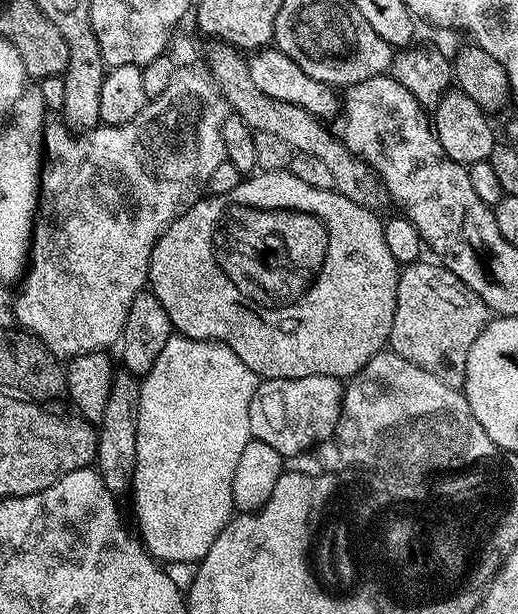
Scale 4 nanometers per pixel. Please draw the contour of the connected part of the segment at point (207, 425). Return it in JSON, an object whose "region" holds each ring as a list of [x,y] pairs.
{"region":[[[174,334],[158,362],[143,377],[138,410],[136,469],[132,475],[132,508],[136,511],[139,539],[153,560],[168,564],[195,565],[214,546],[220,531],[234,516],[232,479],[238,458],[252,439],[250,402],[256,393],[258,377],[224,344],[192,340]]]}

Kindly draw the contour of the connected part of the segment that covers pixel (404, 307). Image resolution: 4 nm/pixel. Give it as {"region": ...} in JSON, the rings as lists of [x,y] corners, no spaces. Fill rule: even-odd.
{"region":[[[439,263],[403,265],[398,282],[398,298],[394,306],[394,322],[387,338],[391,351],[397,352],[406,362],[434,374],[438,382],[463,389],[466,378],[466,358],[474,338],[490,319],[490,310],[450,270]]]}

